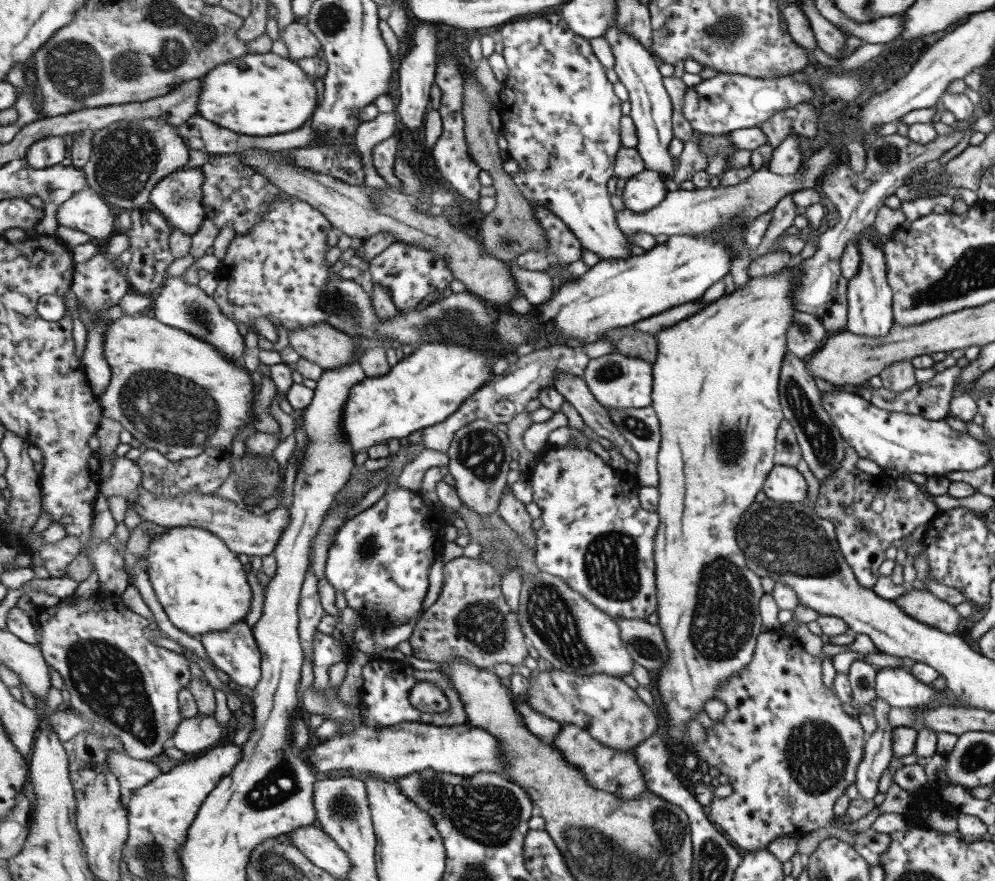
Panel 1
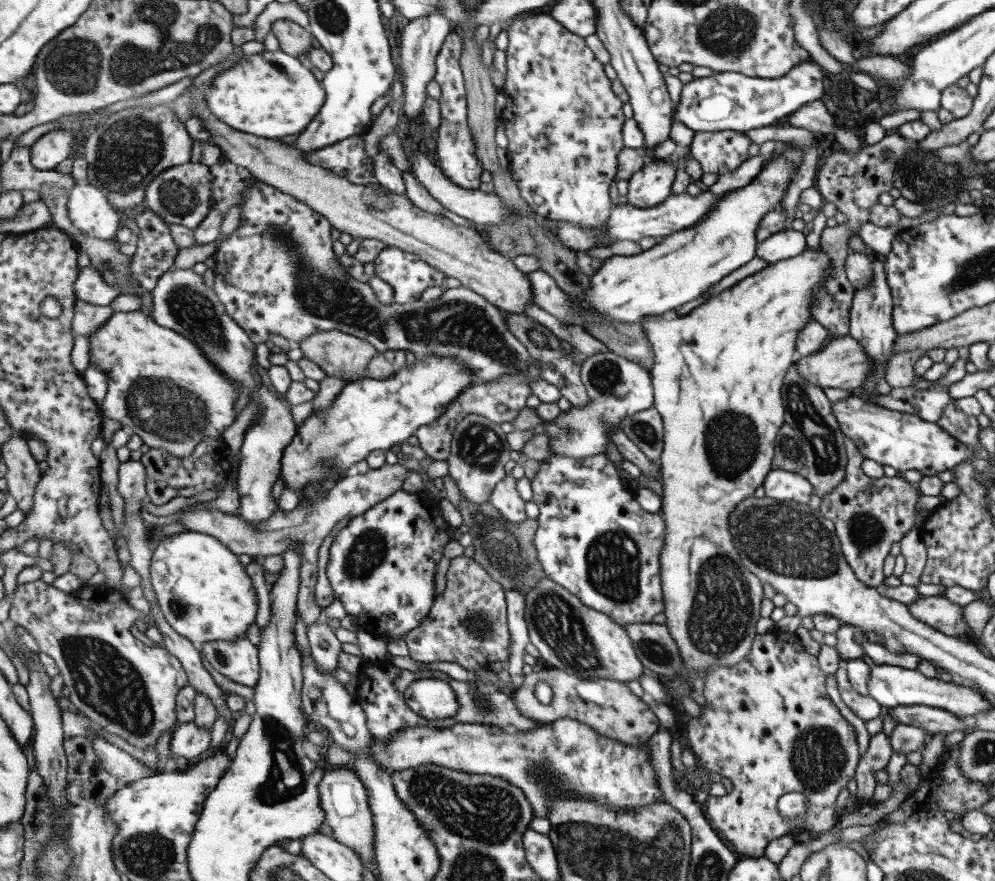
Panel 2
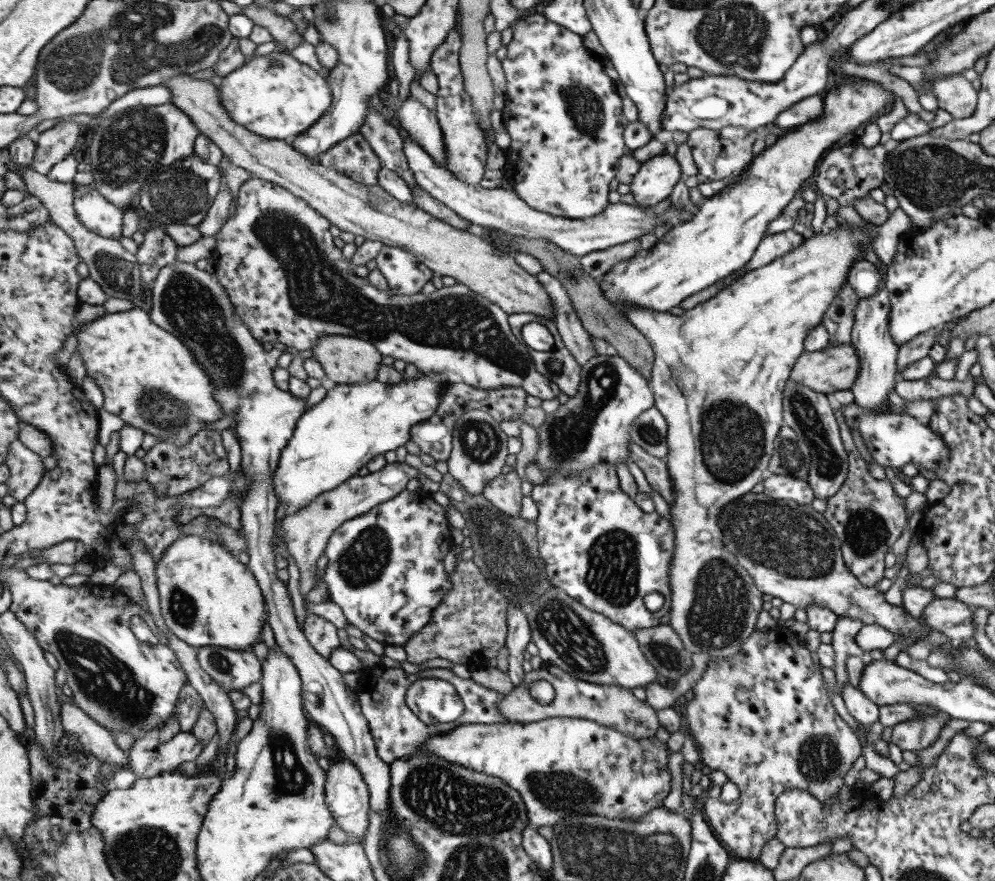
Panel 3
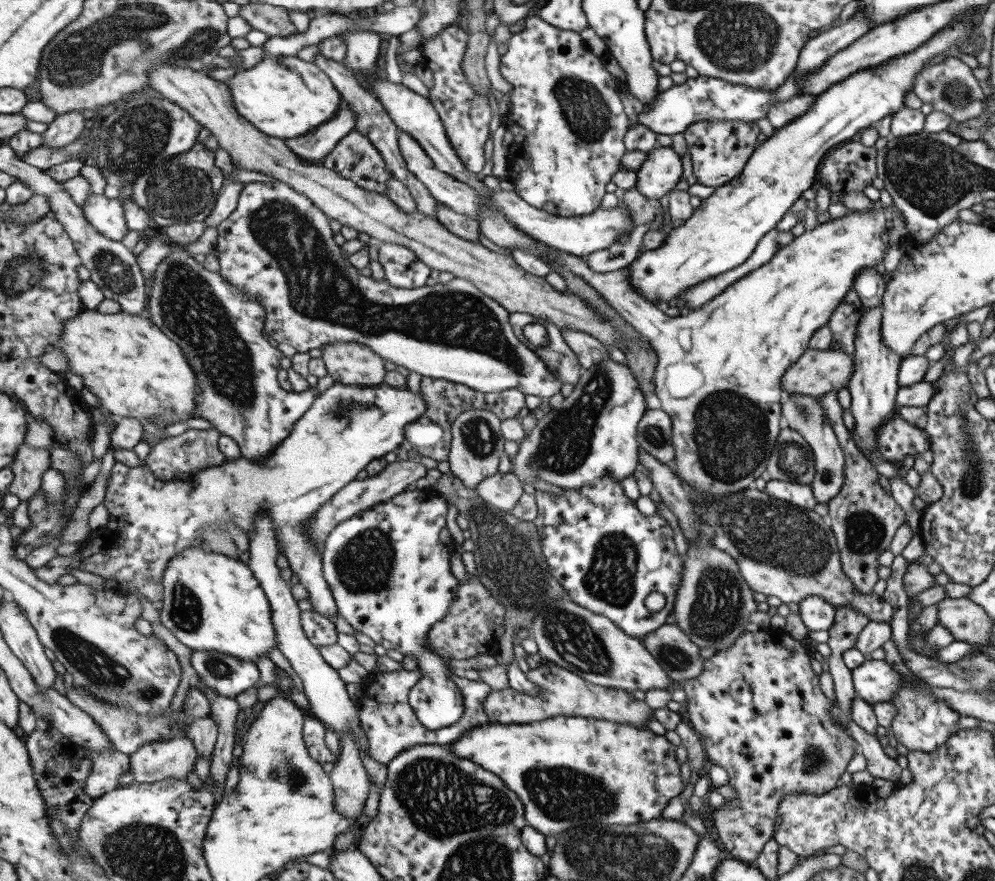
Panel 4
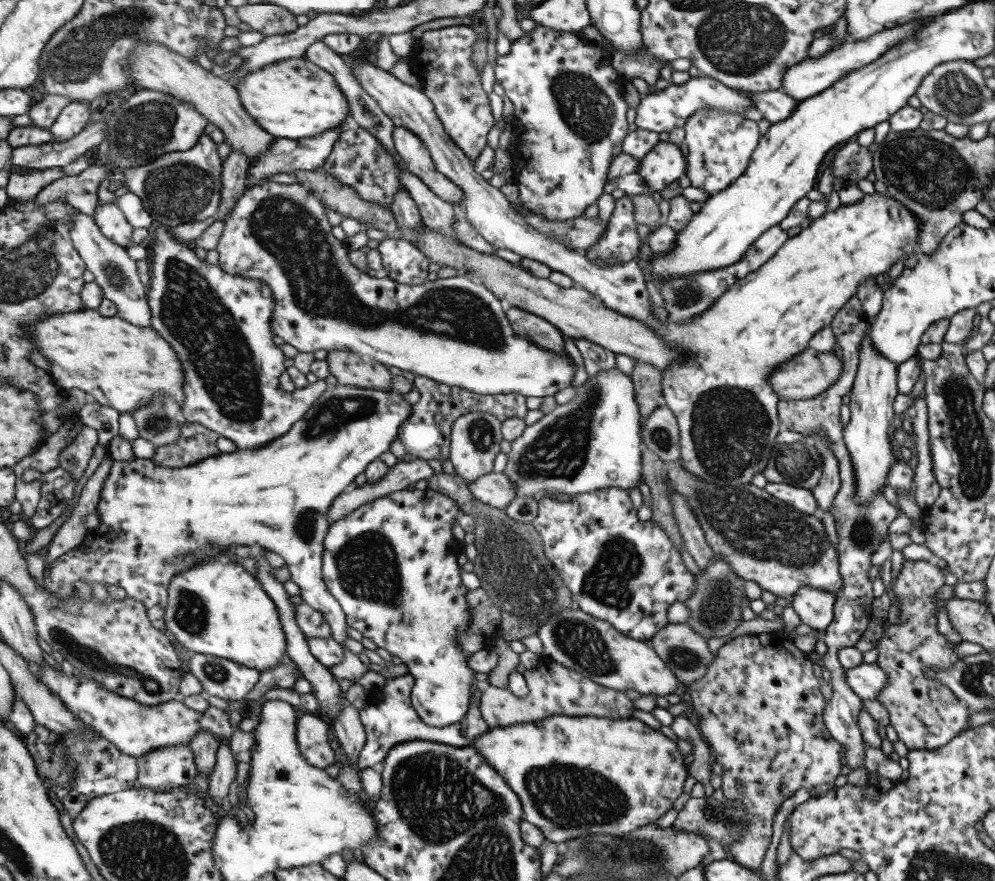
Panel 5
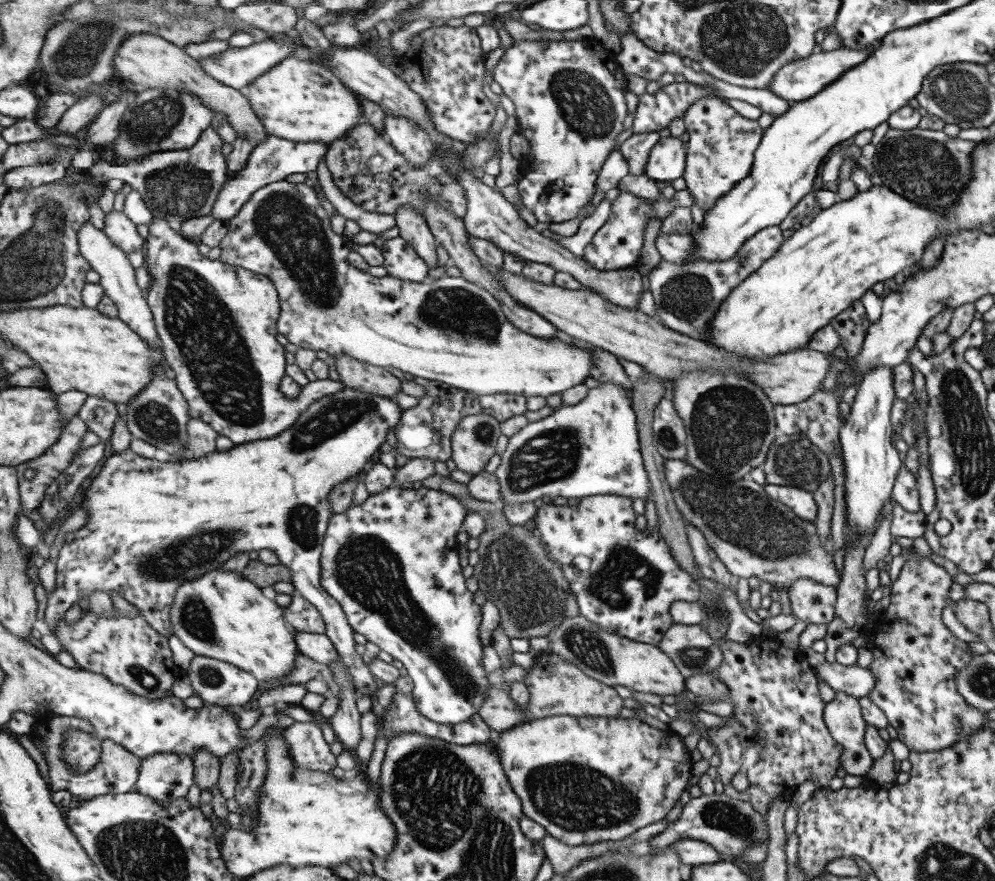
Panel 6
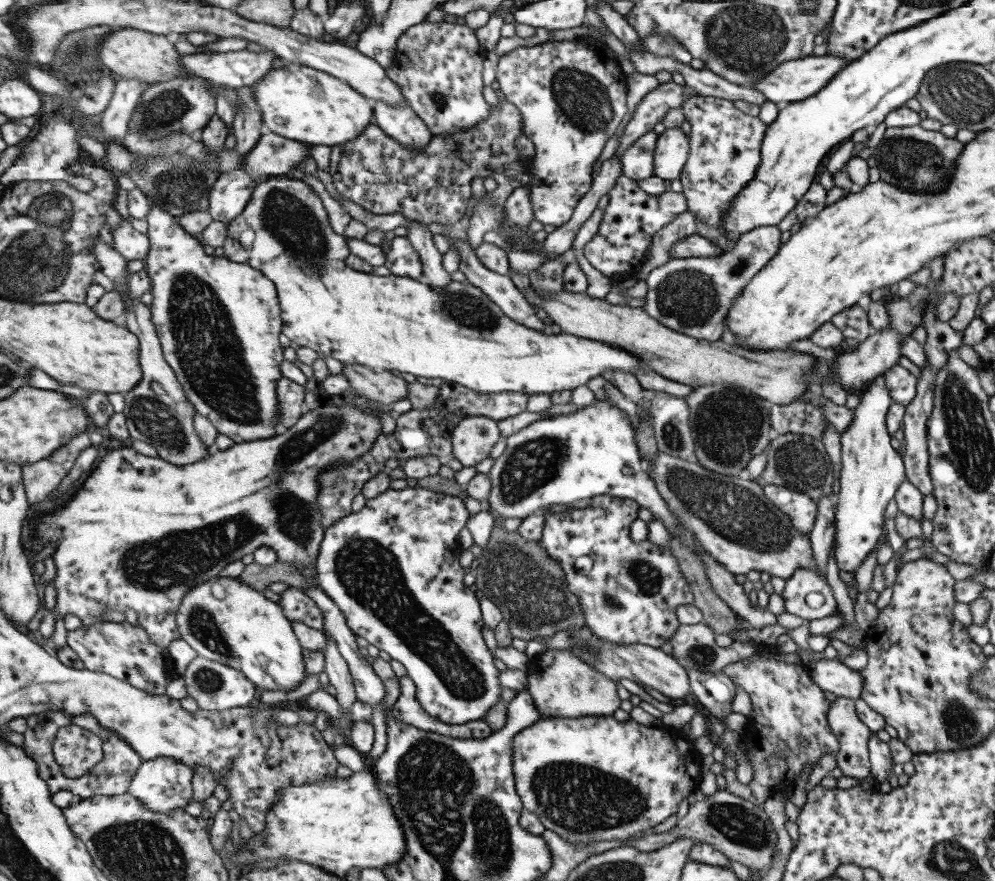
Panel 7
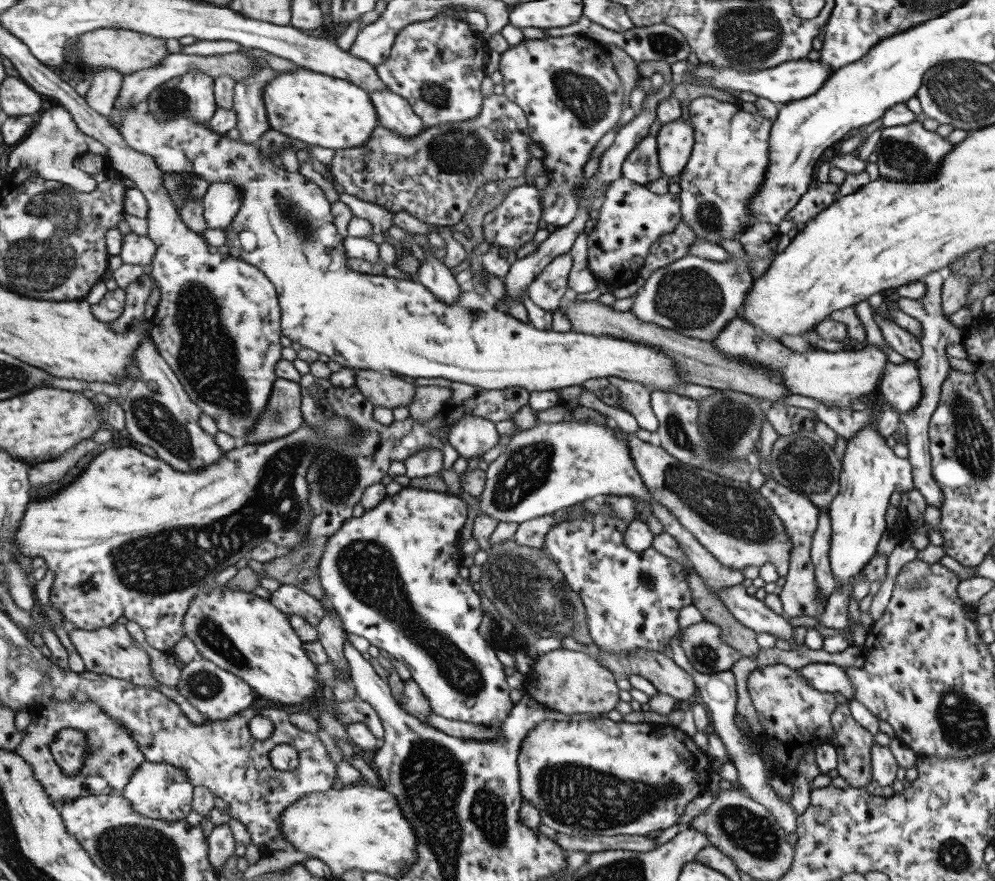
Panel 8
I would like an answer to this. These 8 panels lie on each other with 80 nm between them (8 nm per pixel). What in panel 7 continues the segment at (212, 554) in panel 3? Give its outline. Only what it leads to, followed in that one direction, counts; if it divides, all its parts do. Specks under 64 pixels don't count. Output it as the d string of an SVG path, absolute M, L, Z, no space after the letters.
M239 576L216 577L211 581L202 582L195 589L188 590L177 622L182 639L197 652L197 656L210 658L240 670L261 691L292 692L305 680L307 675L307 662L304 661L305 648L301 646L293 622L287 618L279 603L271 602L267 596L263 596L262 591L255 590Z

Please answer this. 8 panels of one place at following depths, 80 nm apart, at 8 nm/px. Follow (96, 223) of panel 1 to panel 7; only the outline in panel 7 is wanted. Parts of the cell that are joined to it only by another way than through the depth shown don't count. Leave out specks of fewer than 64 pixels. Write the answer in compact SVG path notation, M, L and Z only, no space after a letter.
M121 219L120 225L112 230L114 247L127 260L146 260L151 248L150 238L135 230L130 220Z

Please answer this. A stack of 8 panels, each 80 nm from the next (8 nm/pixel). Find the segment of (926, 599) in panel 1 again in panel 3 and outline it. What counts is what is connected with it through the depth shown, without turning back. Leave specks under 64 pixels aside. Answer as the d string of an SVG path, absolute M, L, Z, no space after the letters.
M935 597L921 610L920 616L925 619L927 628L945 634L953 647L971 643L974 631L973 608L955 598Z

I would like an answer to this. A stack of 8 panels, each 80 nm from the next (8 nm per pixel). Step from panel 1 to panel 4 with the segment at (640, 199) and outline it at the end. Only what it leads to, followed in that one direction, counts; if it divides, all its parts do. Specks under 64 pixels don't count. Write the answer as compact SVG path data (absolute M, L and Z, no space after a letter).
M653 147L636 170L634 189L647 200L665 196L683 174L681 158L671 147Z

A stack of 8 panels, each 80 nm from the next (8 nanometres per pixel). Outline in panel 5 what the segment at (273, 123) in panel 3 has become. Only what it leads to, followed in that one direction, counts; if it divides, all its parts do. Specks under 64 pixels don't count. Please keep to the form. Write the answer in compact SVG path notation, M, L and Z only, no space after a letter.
M305 56L269 64L267 68L243 77L236 87L249 114L276 139L320 137L321 134L340 129L351 116L348 97L336 78Z

